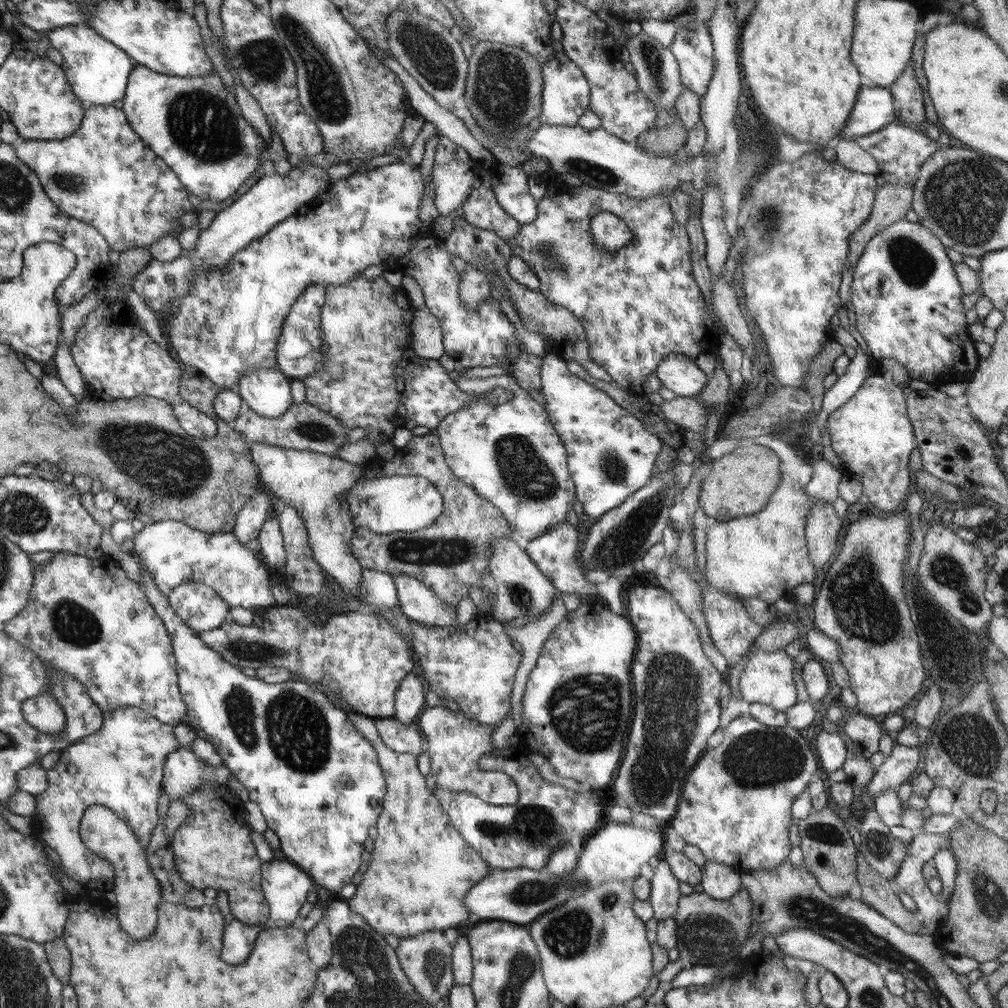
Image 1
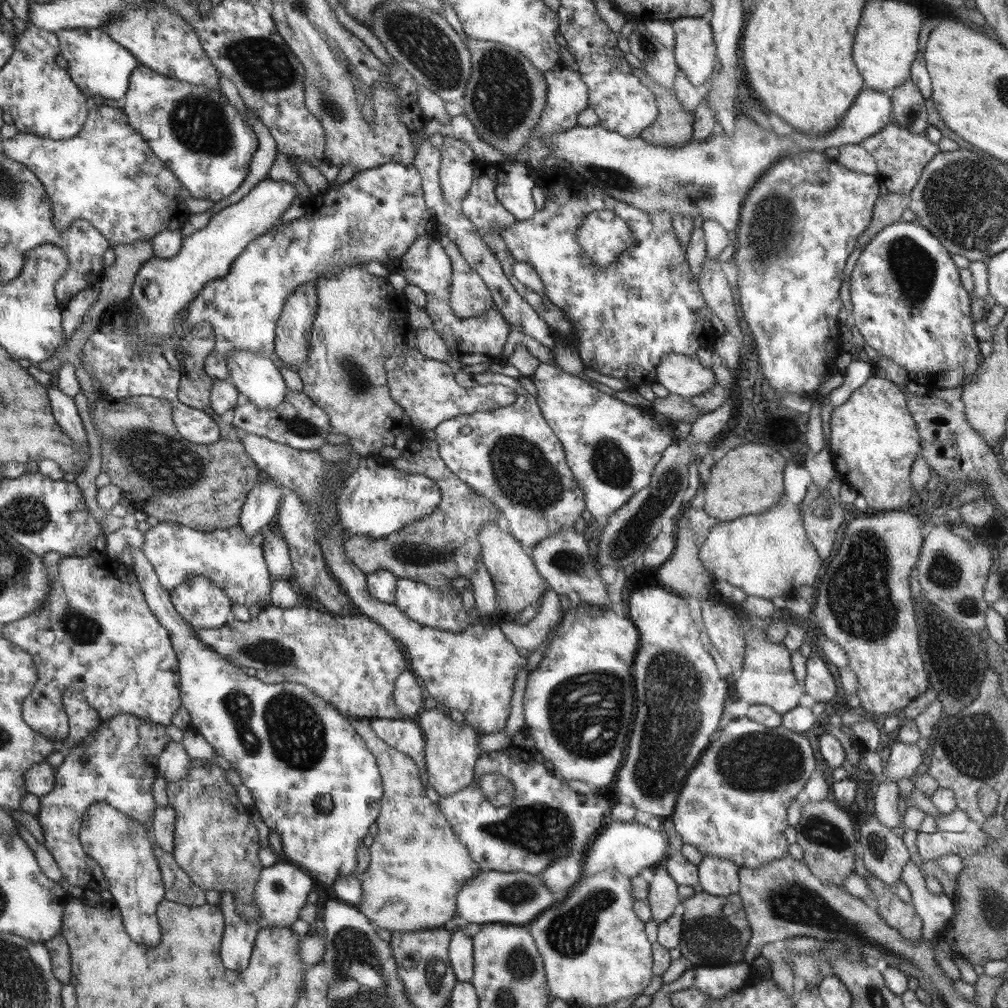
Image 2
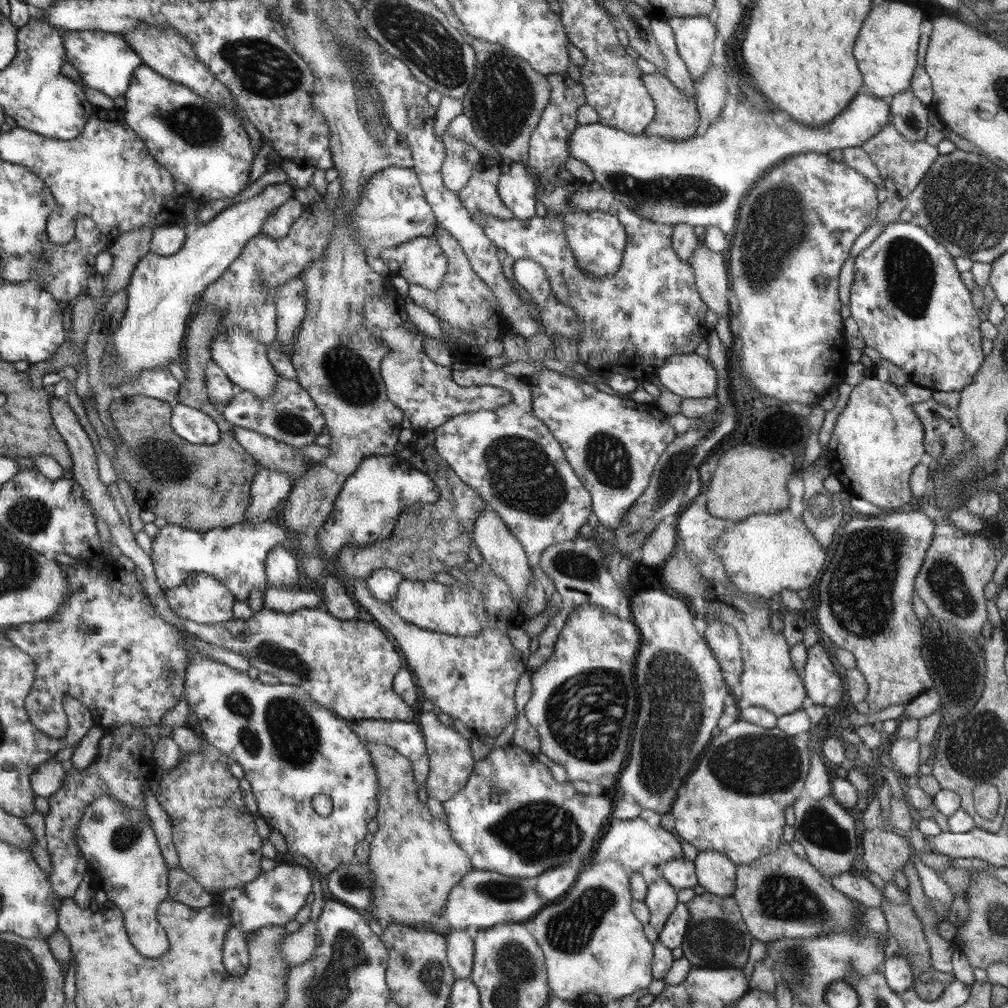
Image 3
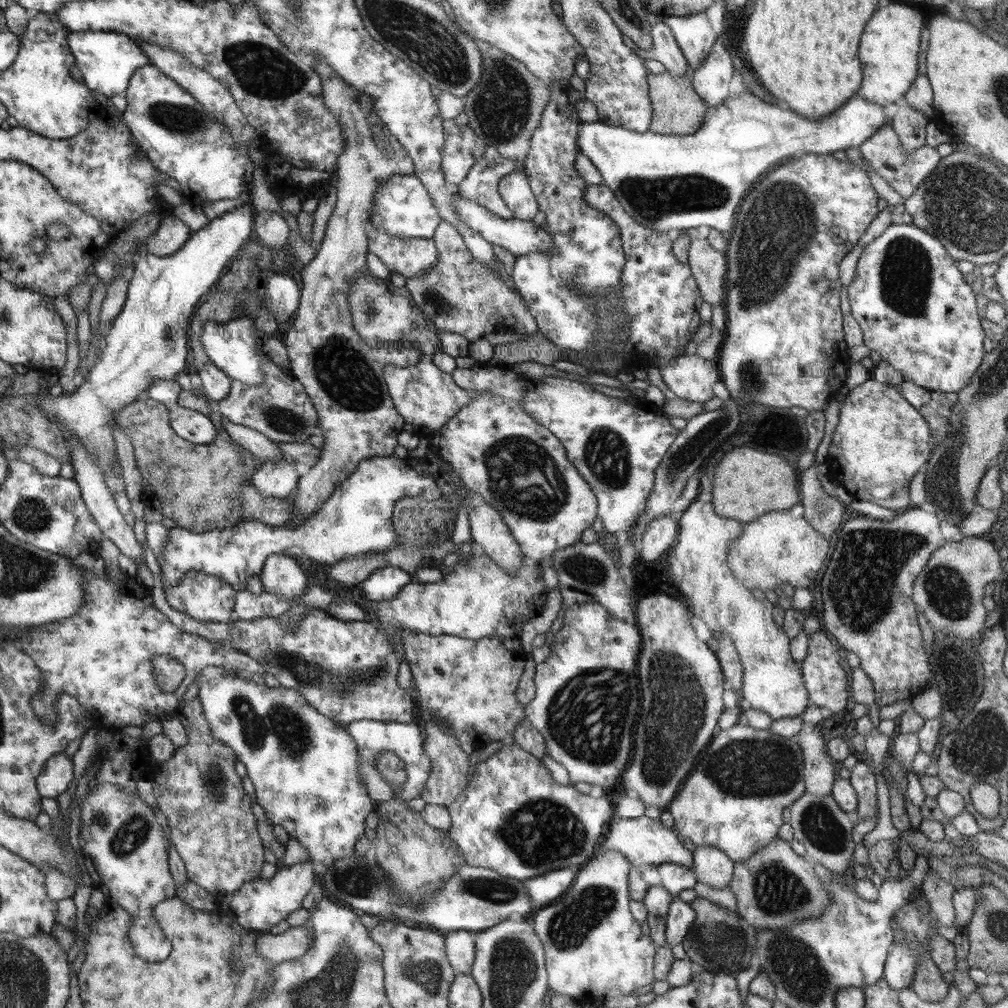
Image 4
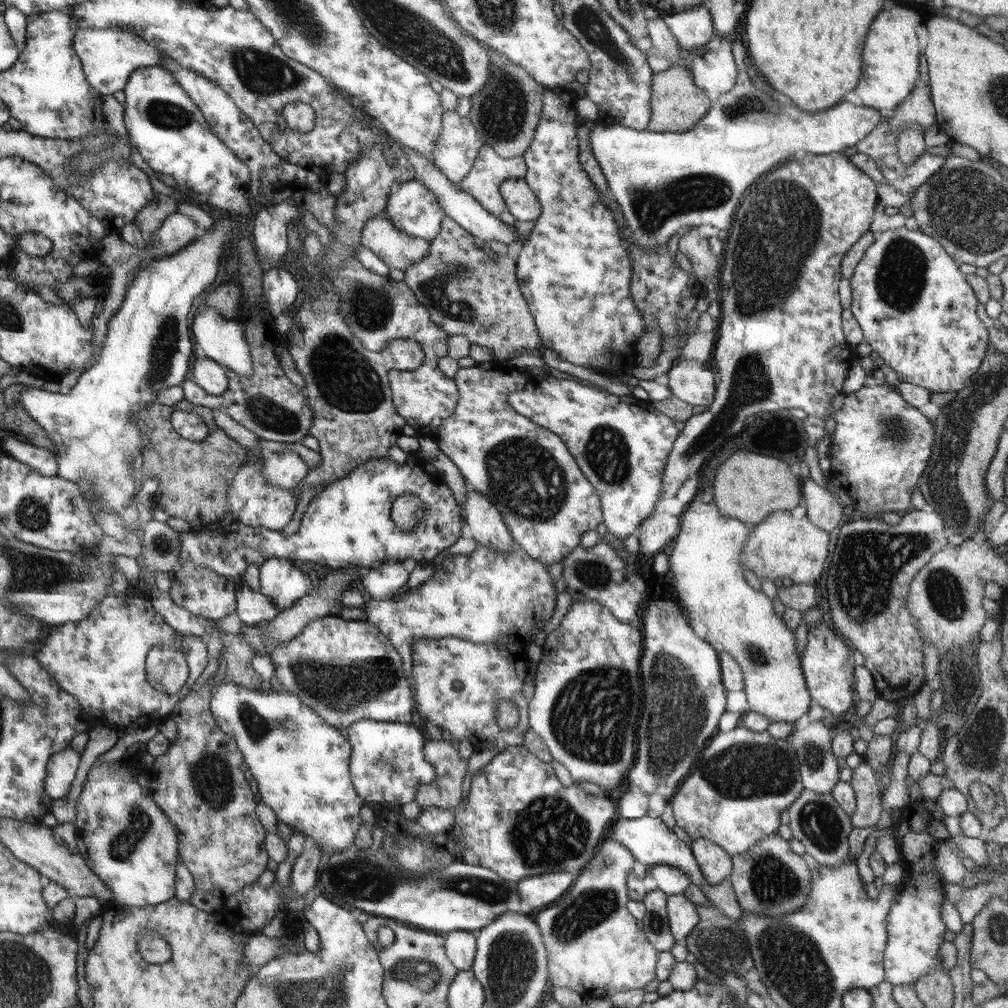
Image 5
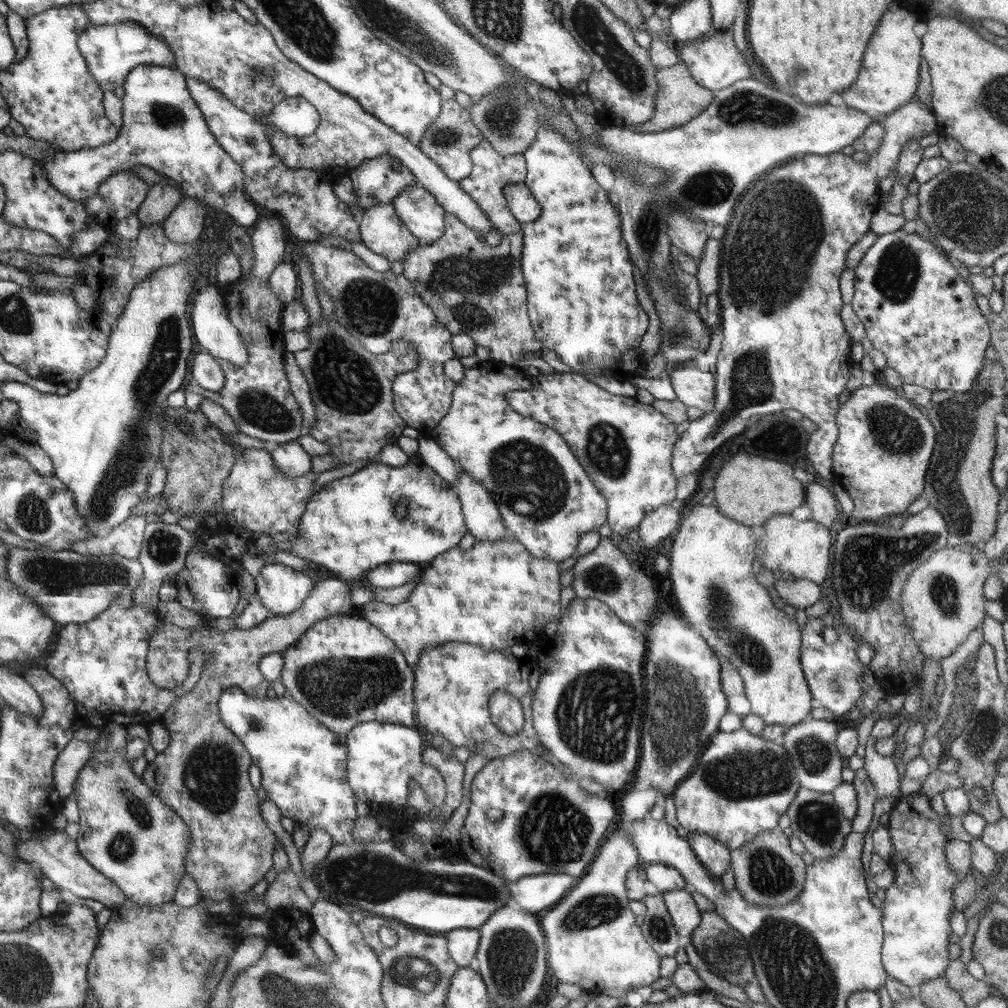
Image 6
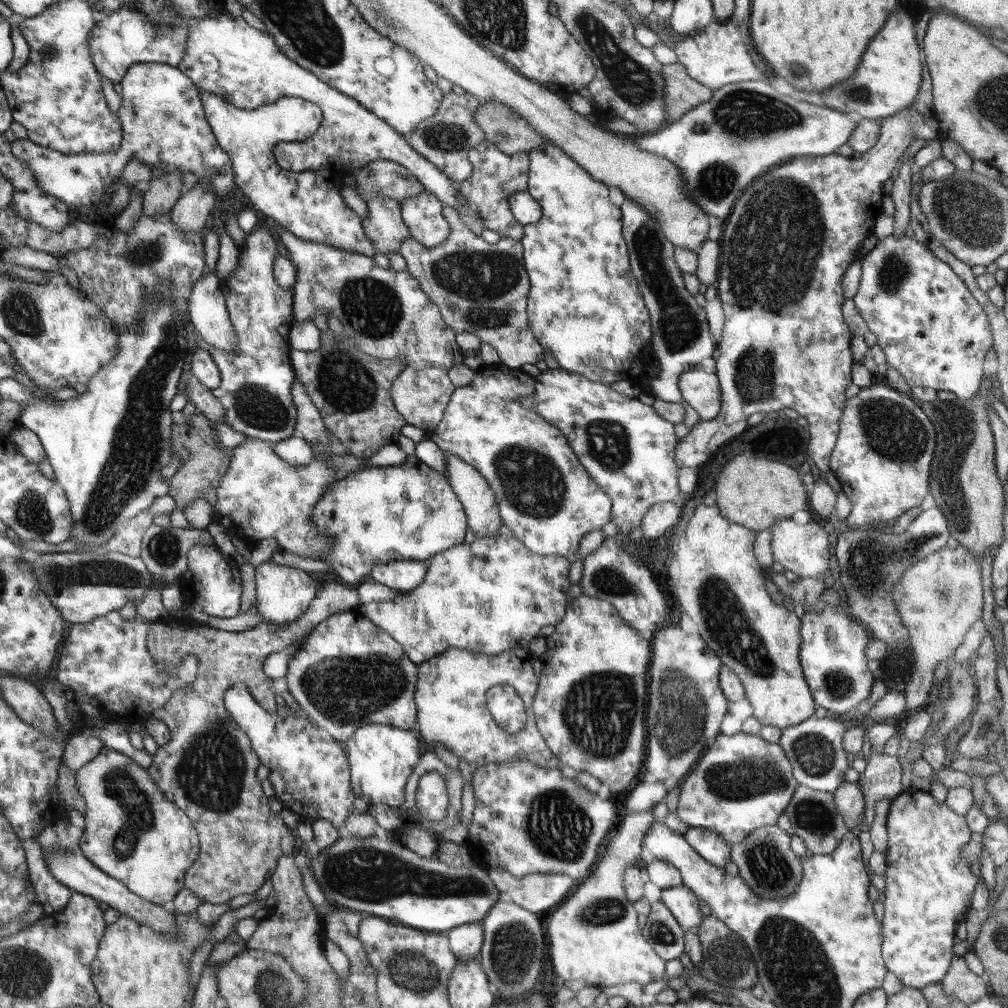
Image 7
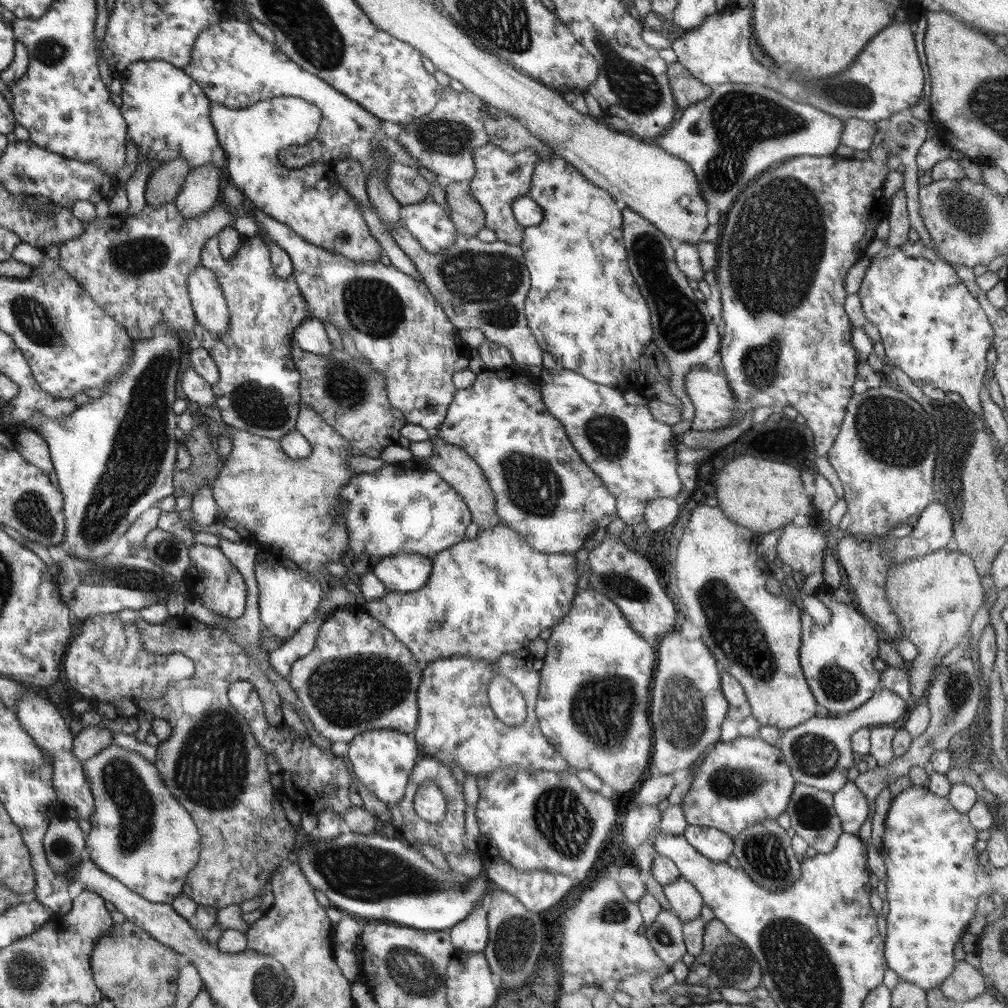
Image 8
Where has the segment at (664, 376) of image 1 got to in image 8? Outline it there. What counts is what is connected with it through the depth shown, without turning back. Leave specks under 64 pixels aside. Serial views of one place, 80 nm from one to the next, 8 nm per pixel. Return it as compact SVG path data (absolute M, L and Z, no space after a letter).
M694 366L685 376L685 391L695 408L695 415L691 420L691 429L714 430L729 426L733 414L737 410L735 410L735 394L731 392L724 374L713 373L705 366Z

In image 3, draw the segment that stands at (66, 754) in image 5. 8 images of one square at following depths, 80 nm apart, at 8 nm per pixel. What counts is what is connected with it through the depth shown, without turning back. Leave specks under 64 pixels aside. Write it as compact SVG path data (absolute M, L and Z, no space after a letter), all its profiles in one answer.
M55 757L37 765L34 774L30 776L31 786L35 789L36 796L48 798L58 792L63 786L66 771L67 767Z

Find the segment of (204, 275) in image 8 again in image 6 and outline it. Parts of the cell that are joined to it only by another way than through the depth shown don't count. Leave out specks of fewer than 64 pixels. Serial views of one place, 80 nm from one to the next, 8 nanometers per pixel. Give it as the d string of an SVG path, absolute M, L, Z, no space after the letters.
M208 283L201 285L192 303L191 319L193 335L196 336L196 342L204 352L210 353L216 359L227 360L240 368L248 362L250 354L247 353L242 334L235 324L232 324L219 285L217 287Z

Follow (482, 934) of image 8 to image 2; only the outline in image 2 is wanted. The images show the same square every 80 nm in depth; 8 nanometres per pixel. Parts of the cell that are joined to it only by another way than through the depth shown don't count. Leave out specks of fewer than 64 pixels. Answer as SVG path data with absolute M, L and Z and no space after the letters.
M455 931L449 942L449 963L458 981L469 982L473 977L473 942L466 934Z

